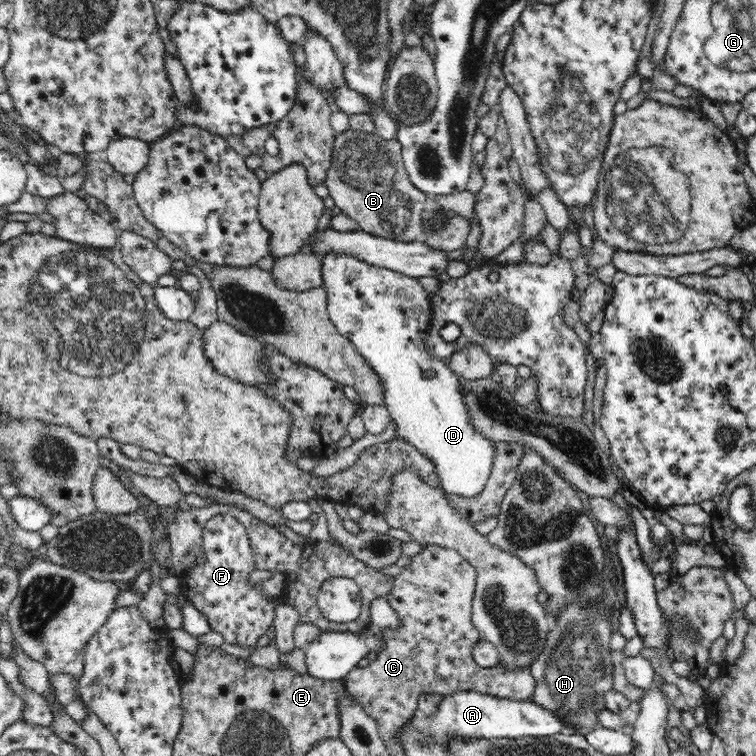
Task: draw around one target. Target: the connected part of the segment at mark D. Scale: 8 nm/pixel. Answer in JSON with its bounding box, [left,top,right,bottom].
[321,252,497,498]

